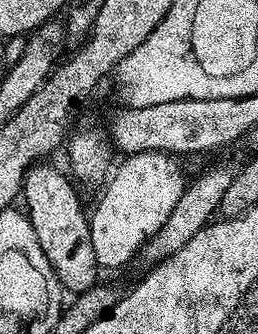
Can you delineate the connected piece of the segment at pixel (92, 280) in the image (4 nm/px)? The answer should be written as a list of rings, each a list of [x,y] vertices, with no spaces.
[[[49,163],[32,165],[27,171],[23,190],[24,208],[35,231],[35,239],[39,239],[39,247],[43,247],[43,255],[47,255],[47,263],[51,263],[62,290],[66,294],[76,295],[99,281],[99,266],[95,250],[91,247],[89,213],[81,206],[78,186],[55,166],[45,164]]]

